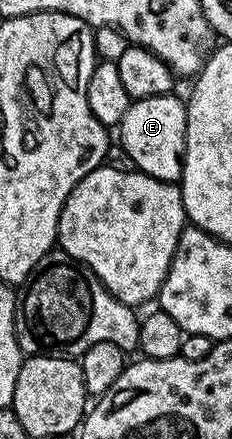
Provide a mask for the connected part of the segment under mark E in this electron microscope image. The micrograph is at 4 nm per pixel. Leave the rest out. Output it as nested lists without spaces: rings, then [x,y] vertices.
[[[176,94],[151,96],[133,100],[118,125],[120,144],[133,160],[135,167],[159,180],[179,181],[184,172],[184,143],[186,142],[186,118],[188,110],[183,99]]]

